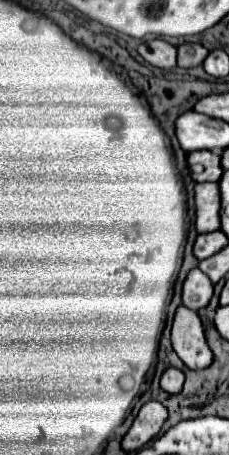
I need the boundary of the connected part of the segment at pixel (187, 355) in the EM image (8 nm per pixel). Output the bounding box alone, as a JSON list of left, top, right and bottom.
[171,308,213,370]

